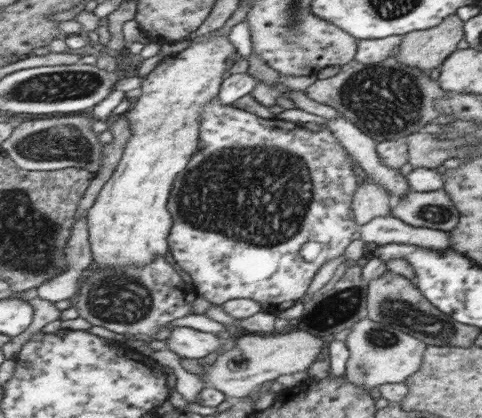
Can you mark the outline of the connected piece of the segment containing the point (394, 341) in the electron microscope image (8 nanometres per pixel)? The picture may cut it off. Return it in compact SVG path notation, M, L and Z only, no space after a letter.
M364 318L351 327L345 341L350 358L346 362L345 380L368 395L376 395L378 388L386 384L405 383L420 364L427 346L415 337L401 332L394 325L379 324Z

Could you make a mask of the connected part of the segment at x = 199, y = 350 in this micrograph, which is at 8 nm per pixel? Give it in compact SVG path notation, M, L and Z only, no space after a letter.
M174 327L172 335L166 340L166 343L168 343L166 349L183 359L204 358L223 347L218 336L192 328Z

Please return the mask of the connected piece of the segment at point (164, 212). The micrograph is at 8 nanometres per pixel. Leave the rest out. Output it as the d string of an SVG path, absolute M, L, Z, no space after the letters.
M212 31L206 42L189 42L178 54L166 56L141 82L142 92L136 106L124 115L130 122L132 136L128 139L122 157L111 178L104 184L94 204L88 209L88 240L92 250L93 266L116 268L116 266L148 266L154 259L168 252L168 230L173 218L168 212L168 197L172 191L172 181L176 174L186 168L190 157L198 151L199 117L202 107L218 96L220 82L226 72L226 58L238 52L230 42L228 34Z

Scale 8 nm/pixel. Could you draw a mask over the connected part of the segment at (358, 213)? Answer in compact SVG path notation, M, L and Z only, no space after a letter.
M360 175L358 188L352 197L352 216L358 225L366 224L374 217L390 215L391 202L386 187L374 183L368 176Z

